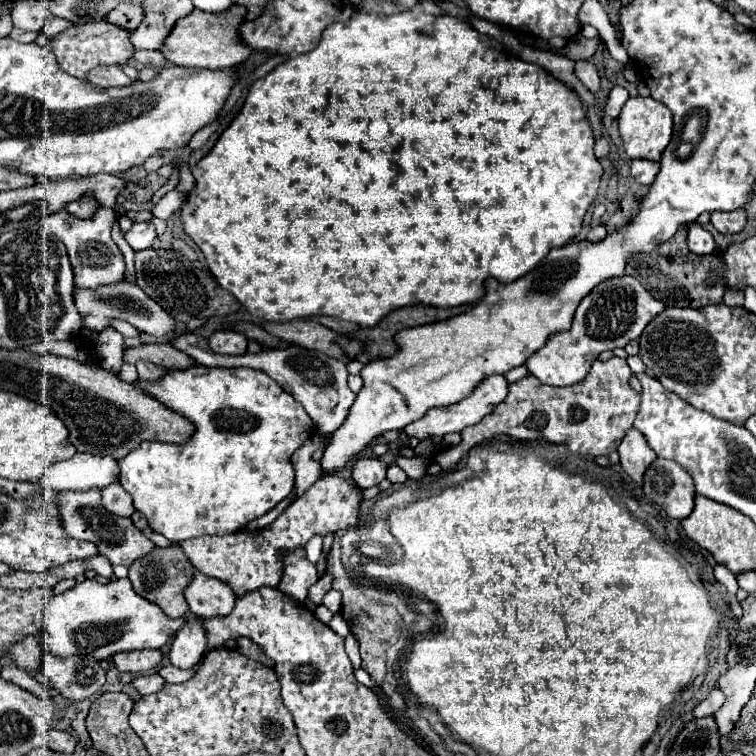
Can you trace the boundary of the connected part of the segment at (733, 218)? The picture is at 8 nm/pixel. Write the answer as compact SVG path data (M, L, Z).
M744 210L712 212L710 222L720 234L738 234L746 226L746 212Z

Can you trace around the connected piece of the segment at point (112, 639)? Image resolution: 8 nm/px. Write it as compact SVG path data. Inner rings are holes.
M96 578L78 582L74 588L50 600L44 610L44 618L44 646L52 654L72 656L80 652L98 660L110 658L116 652L162 648L186 622L186 616L172 620L164 614L164 610L160 610L160 606L138 596L128 578L106 584L96 582Z

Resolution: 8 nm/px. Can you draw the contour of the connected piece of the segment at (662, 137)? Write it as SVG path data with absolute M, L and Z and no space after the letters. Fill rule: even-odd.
M636 96L624 104L624 108L618 116L618 126L620 126L620 138L624 142L624 150L632 160L634 158L660 160L660 156L672 136L672 112L664 104L654 100L652 96L648 96L648 98Z

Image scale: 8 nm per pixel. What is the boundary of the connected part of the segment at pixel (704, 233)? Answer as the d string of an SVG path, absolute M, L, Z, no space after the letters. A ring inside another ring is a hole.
M690 224L688 226L688 248L694 252L694 254L710 254L714 252L714 240L710 236L708 230L704 230L700 224Z

